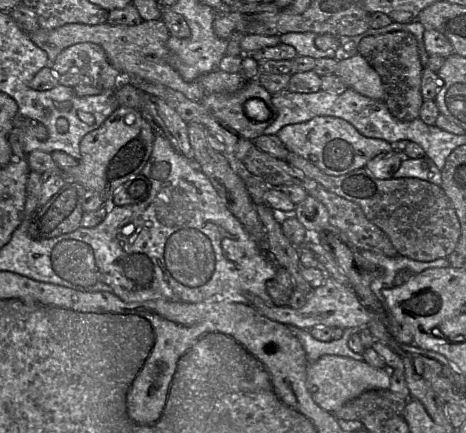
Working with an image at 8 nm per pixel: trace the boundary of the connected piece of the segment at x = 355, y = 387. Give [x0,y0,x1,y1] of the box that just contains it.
[307,355,391,413]

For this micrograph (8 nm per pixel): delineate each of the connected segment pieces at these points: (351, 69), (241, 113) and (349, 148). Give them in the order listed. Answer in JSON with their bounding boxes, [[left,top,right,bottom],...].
[[336,54,384,101],[201,80,274,141],[277,116,396,176]]

